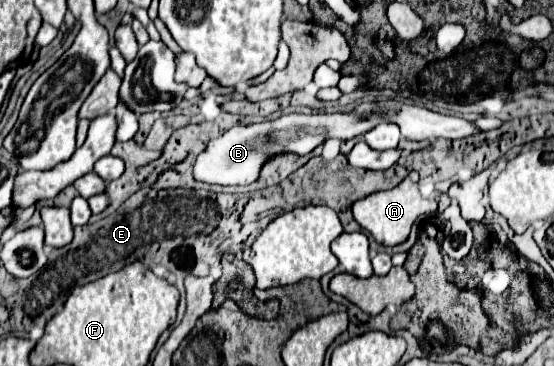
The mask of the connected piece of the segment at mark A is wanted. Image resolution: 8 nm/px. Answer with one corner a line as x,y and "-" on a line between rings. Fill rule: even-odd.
410,172
396,188
384,190
384,192
374,192
374,194
362,198
362,200
356,200
352,204
352,214
354,214
354,220
366,232
370,232
378,244
396,246
396,244
402,244
402,242
408,240
410,228
412,228
412,224
416,222
418,216
432,214
432,212
436,212
436,208
438,208
436,202
424,200
420,196
420,190
418,190
418,172

